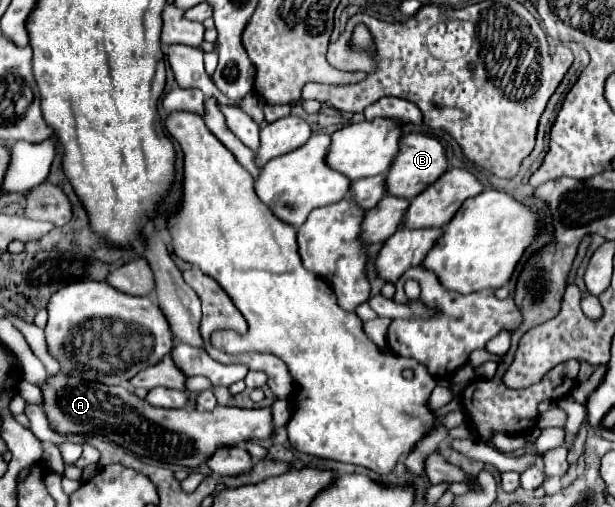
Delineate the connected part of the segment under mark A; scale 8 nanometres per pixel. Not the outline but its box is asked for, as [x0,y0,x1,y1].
[42,375,276,469]

